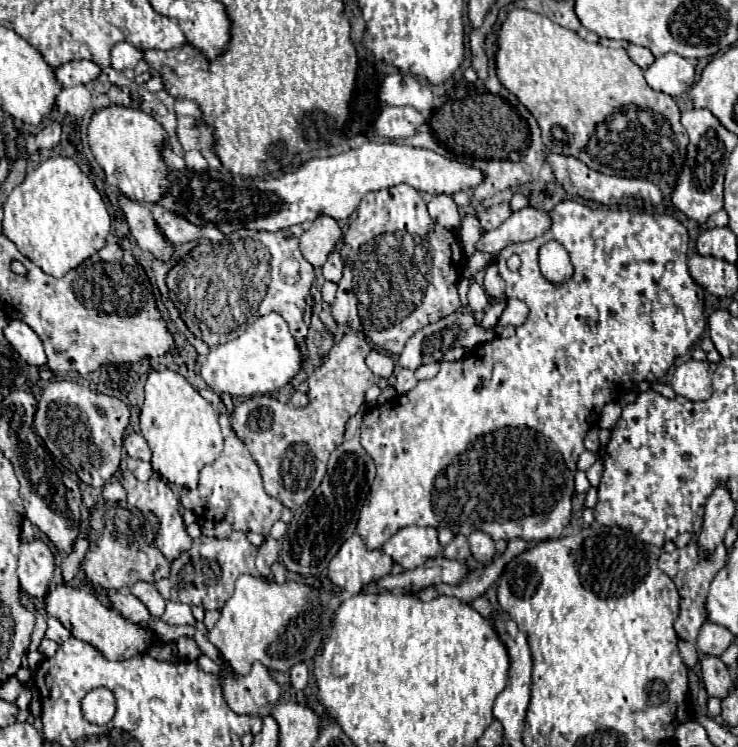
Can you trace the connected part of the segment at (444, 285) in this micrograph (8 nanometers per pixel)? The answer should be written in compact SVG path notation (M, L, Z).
M407 184L369 192L361 200L359 210L345 234L341 256L345 256L345 272L339 280L339 290L335 302L331 304L331 314L337 324L349 326L355 332L363 332L377 348L389 354L401 354L407 340L417 330L459 310L461 302L457 296L457 284L465 266L461 242L455 232L431 220L422 194Z

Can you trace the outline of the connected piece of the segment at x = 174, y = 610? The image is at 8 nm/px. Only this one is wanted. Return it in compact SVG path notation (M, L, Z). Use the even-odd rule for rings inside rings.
M181 604L181 606L167 606L165 614L161 616L163 622L179 626L179 624L189 624L195 626L195 618L191 614L191 606L189 604Z

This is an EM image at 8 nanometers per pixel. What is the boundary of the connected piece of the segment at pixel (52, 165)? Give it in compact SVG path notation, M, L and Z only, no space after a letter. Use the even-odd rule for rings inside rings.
M63 156L49 158L39 168L29 172L25 180L19 186L15 186L13 192L7 196L3 210L5 210L3 234L17 244L23 256L27 256L45 274L55 278L61 278L67 272L67 268L43 268L43 260L87 260L105 246L105 238L111 228L107 206L101 194L97 192L95 184L81 172L81 168L73 158L63 158Z

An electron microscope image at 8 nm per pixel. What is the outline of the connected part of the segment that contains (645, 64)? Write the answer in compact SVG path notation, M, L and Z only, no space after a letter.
M629 44L627 46L627 52L629 52L629 58L639 64L643 70L649 68L653 62L655 62L655 56L651 54L649 48L643 48L643 46L637 46L637 44Z

